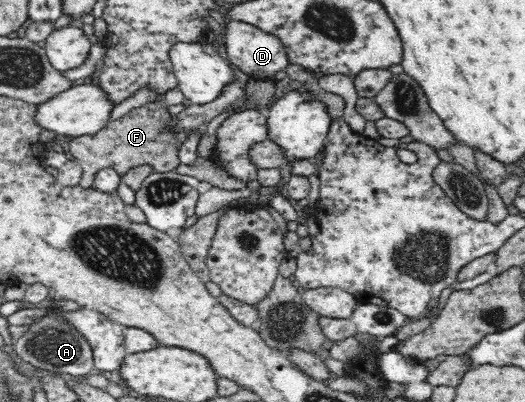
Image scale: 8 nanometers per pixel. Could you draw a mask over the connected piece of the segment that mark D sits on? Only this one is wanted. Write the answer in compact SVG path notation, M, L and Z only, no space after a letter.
M226 21L224 31L224 47L229 61L250 77L269 79L275 77L278 71L285 71L289 64L287 52L274 34L262 31L250 23L241 21Z

